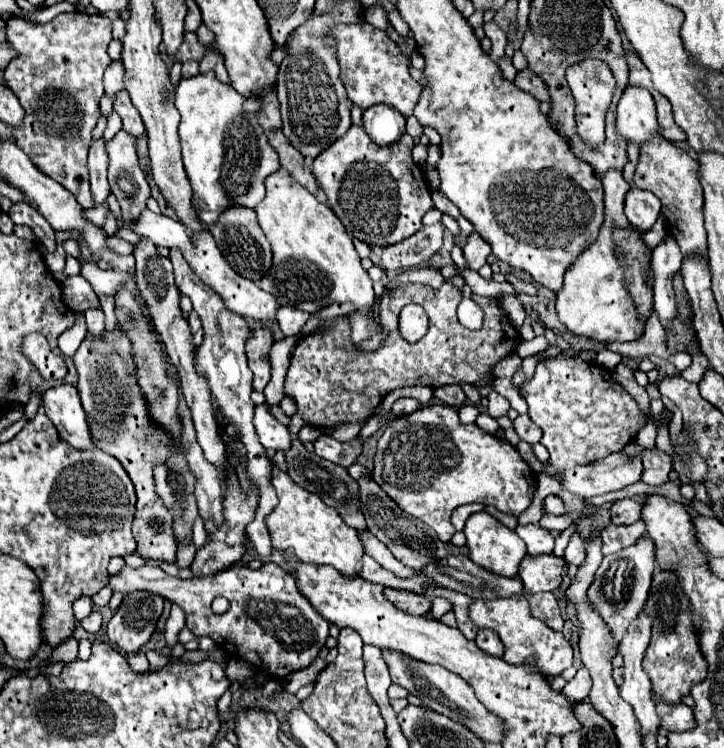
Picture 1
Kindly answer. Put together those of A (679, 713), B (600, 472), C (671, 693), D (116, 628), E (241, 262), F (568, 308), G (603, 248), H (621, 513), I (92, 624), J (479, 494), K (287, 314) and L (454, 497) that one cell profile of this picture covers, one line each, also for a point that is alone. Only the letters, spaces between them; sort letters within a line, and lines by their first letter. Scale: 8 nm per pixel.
A
B
C
D
E
F G
H
I
J L
K

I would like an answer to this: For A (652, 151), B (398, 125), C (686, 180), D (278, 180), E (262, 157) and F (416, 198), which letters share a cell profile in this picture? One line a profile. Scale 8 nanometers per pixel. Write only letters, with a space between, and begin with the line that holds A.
A C
B
D
E
F

